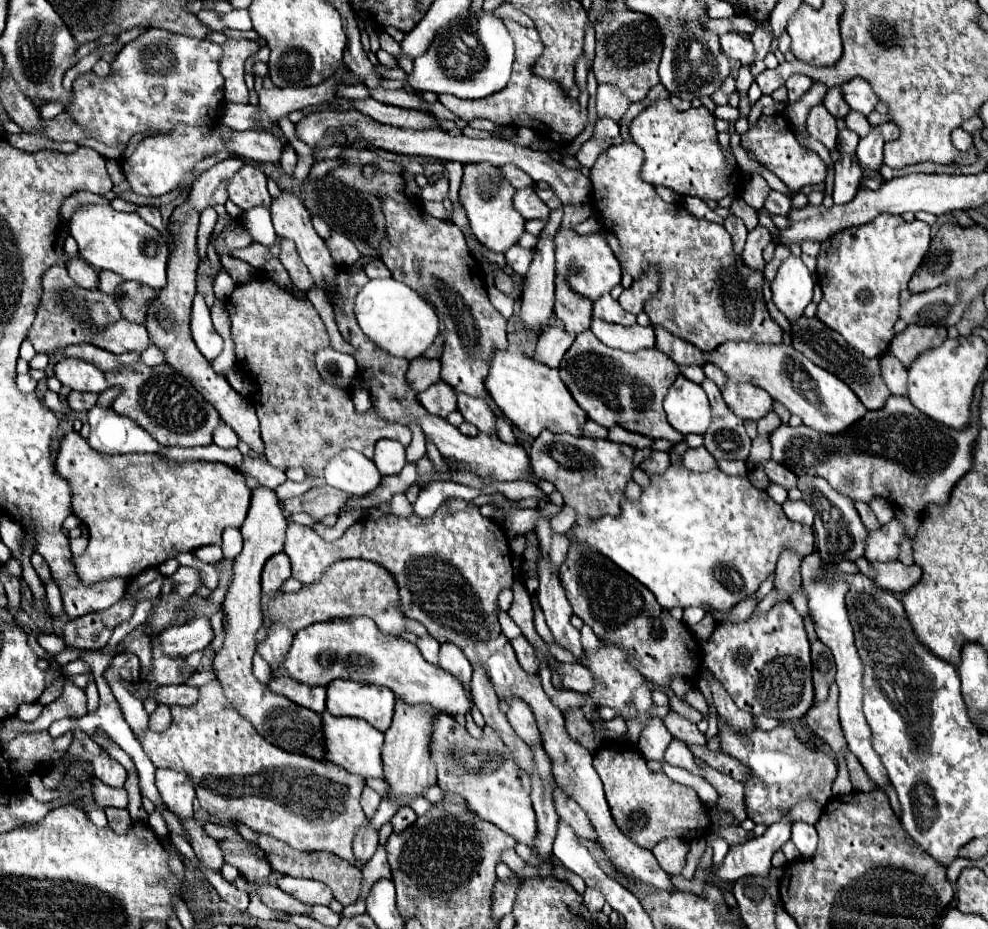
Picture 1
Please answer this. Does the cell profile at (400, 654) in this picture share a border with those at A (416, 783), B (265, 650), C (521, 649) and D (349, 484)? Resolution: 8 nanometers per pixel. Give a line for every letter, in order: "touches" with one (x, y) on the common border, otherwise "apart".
A: touches (419, 703)
B: touches (284, 653)
C: apart
D: apart

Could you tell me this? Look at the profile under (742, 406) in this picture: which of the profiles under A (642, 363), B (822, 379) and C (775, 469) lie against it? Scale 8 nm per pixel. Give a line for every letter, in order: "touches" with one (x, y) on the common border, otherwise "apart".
A: apart
B: touches (752, 384)
C: apart

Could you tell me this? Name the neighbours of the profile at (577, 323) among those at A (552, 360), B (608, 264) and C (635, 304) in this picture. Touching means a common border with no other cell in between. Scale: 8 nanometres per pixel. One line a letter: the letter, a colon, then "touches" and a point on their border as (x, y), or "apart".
A: touches (568, 330)
B: touches (572, 288)
C: apart

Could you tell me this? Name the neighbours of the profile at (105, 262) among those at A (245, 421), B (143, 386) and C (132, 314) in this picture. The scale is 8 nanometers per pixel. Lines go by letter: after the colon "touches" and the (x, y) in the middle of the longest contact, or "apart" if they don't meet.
A: touches (166, 268)
B: apart
C: touches (137, 280)

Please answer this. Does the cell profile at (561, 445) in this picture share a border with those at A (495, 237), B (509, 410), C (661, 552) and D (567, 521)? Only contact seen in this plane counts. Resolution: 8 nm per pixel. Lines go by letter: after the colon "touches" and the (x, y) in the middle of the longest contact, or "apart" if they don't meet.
A: apart
B: touches (556, 433)
C: touches (604, 515)
D: touches (574, 510)

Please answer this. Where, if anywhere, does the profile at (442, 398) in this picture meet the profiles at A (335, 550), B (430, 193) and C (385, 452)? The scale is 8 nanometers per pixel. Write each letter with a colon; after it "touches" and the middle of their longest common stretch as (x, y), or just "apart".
A: apart
B: apart
C: apart

